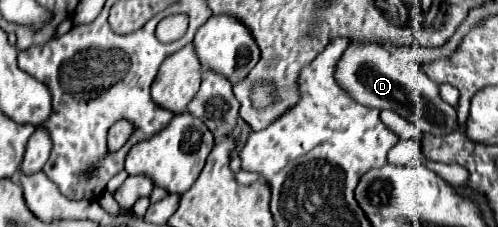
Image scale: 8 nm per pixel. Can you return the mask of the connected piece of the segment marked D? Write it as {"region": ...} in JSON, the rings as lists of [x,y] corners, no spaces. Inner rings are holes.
{"region":[[[352,43],[338,65],[336,79],[340,85],[362,105],[376,107],[376,109],[392,109],[410,123],[414,123],[420,131],[432,133],[432,135],[448,135],[456,131],[456,109],[442,101],[438,93],[438,83],[432,81],[422,69],[418,71],[414,67],[408,69],[406,65],[398,63],[384,47],[380,45],[362,45]],[[408,81],[408,83],[406,83]]]}

